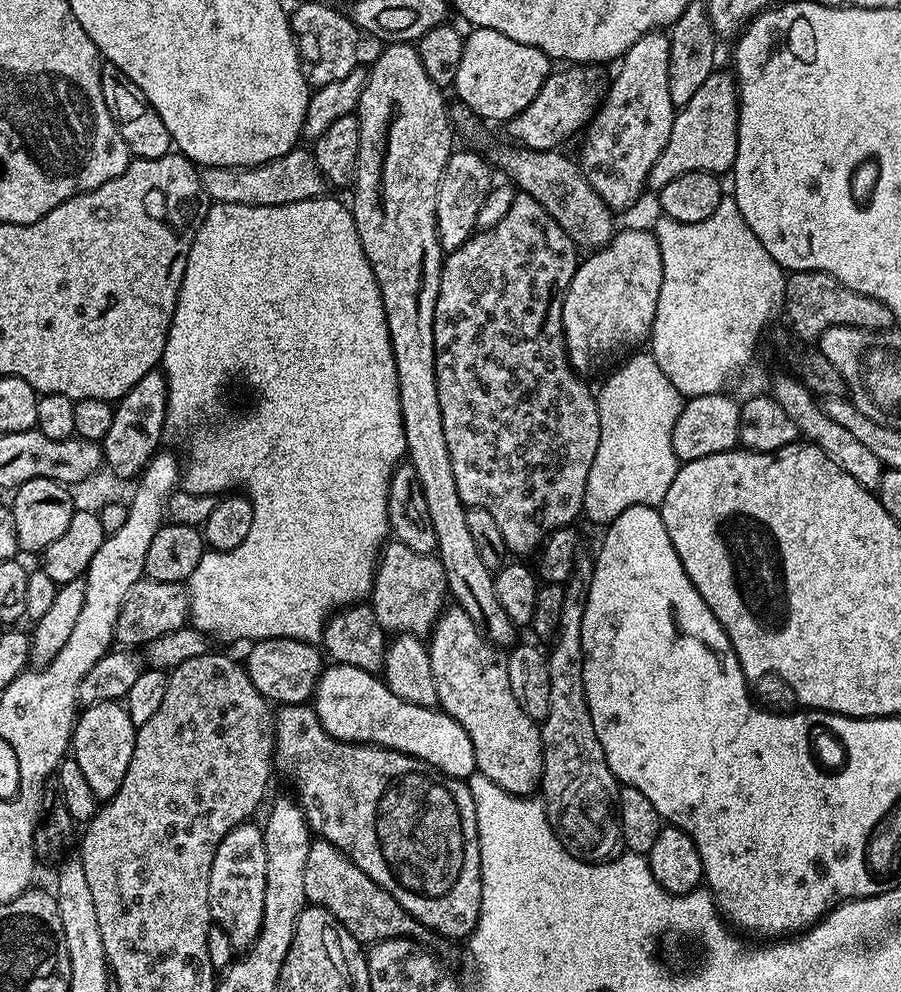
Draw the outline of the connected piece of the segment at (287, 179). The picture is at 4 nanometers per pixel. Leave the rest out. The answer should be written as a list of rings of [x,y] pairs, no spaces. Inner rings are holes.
[[[298,146],[287,154],[252,168],[208,167],[200,172],[205,195],[215,203],[276,206],[290,202],[308,201],[323,195],[324,176],[316,168],[315,155]]]

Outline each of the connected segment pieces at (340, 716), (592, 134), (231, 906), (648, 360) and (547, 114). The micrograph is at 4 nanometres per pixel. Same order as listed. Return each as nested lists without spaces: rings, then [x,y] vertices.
[[[329,663],[316,683],[314,707],[322,726],[339,740],[377,744],[413,756],[455,780],[467,781],[476,771],[474,746],[457,720],[442,710],[414,706],[398,698],[379,675],[354,666]]]
[[[657,30],[646,34],[642,38],[638,38],[638,42],[634,42],[634,46],[630,46],[630,50],[619,61],[618,67],[620,67],[620,69],[617,70],[616,77],[612,80],[612,85],[610,85],[609,88],[607,85],[606,95],[603,97],[602,103],[599,105],[595,116],[587,125],[586,131],[588,130],[588,133],[584,136],[584,145],[581,146],[580,158],[578,157],[578,165],[581,172],[583,172],[586,182],[601,196],[602,202],[611,210],[630,207],[643,192],[646,192],[648,175],[654,166],[654,162],[658,162],[662,150],[666,150],[666,142],[670,142],[670,130],[674,126],[674,118],[677,114],[677,109],[673,108],[670,102],[670,42],[663,31]]]
[[[245,822],[239,824],[218,846],[218,854],[214,854],[214,866],[210,866],[210,914],[212,924],[226,932],[233,949],[247,950],[258,938],[258,930],[262,926],[262,902],[266,902],[266,846],[264,833],[259,823]]]
[[[636,350],[629,356],[632,357],[601,386],[600,392],[598,388],[595,393],[600,437],[598,454],[594,454],[594,466],[590,466],[590,478],[586,482],[583,515],[601,526],[612,524],[614,518],[618,518],[622,510],[630,510],[630,506],[659,506],[666,498],[666,490],[670,490],[670,482],[674,482],[678,467],[672,435],[674,422],[678,422],[678,414],[682,414],[686,398],[674,386],[674,382],[662,374],[651,351]]]
[[[564,66],[561,72],[549,71],[542,90],[534,96],[534,102],[526,106],[506,128],[517,145],[532,148],[535,151],[559,149],[563,140],[568,139],[580,126],[581,128],[593,117],[602,100],[602,84],[596,77],[597,69],[592,66]]]

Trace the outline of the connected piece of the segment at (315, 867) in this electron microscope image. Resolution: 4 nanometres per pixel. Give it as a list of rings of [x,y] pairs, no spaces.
[[[313,839],[306,854],[306,898],[308,904],[324,908],[347,930],[350,935],[371,946],[378,940],[404,936],[408,940],[423,941],[429,935],[428,927],[420,924],[378,882],[374,882],[354,862],[342,854],[330,842]]]

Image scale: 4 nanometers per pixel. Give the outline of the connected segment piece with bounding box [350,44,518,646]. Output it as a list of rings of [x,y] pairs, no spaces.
[[[389,44],[383,50],[385,52],[370,67],[358,105],[360,145],[354,187],[351,189],[352,217],[358,238],[362,238],[362,250],[366,250],[374,278],[378,278],[382,306],[386,310],[386,322],[390,330],[390,346],[394,350],[394,366],[398,370],[398,398],[402,402],[402,426],[406,430],[406,460],[416,471],[416,483],[420,486],[422,498],[426,498],[430,526],[434,526],[436,535],[435,555],[440,557],[442,570],[446,574],[448,596],[456,599],[453,600],[455,607],[470,614],[470,618],[493,644],[512,646],[518,640],[518,625],[510,622],[506,610],[502,610],[496,593],[494,572],[481,561],[469,533],[466,522],[468,509],[462,498],[458,498],[458,488],[454,486],[454,472],[442,430],[442,406],[438,406],[434,306],[438,302],[442,249],[436,229],[436,199],[442,170],[454,151],[454,129],[449,116],[449,105],[444,104],[445,93],[437,84],[430,82],[430,74],[422,70],[420,56],[412,44]]]

